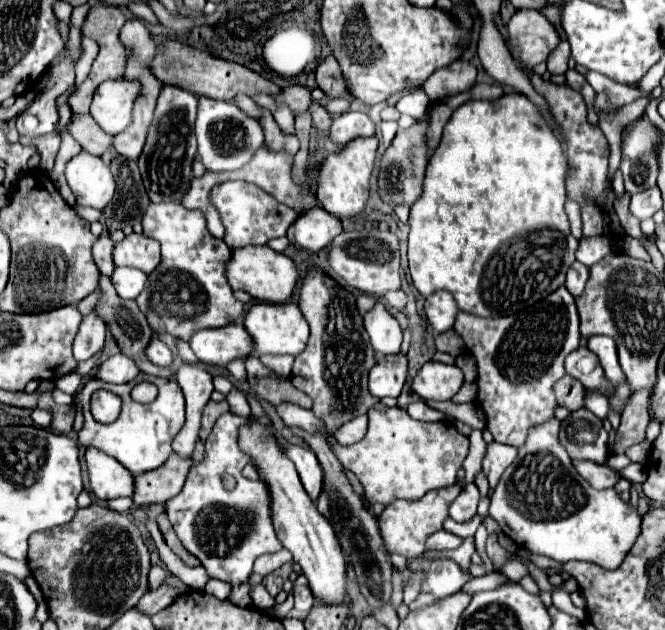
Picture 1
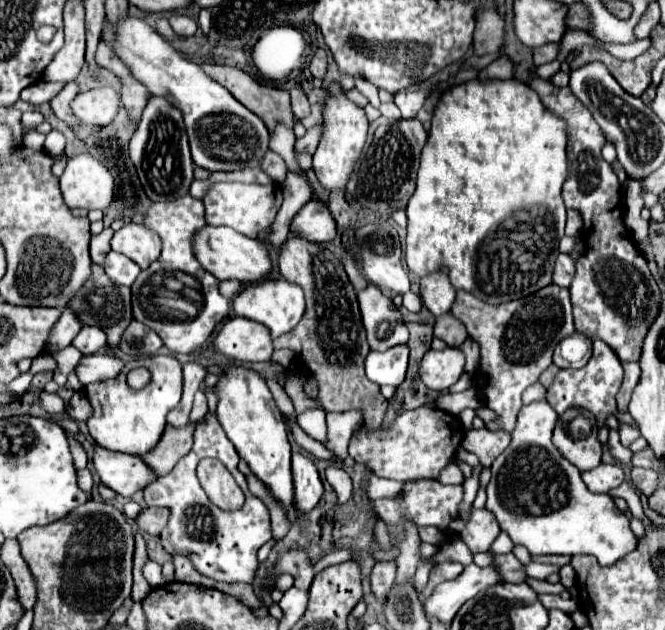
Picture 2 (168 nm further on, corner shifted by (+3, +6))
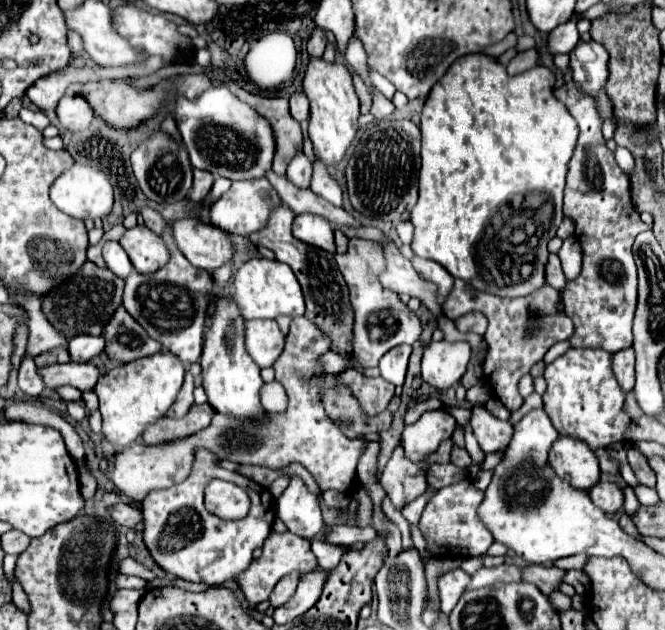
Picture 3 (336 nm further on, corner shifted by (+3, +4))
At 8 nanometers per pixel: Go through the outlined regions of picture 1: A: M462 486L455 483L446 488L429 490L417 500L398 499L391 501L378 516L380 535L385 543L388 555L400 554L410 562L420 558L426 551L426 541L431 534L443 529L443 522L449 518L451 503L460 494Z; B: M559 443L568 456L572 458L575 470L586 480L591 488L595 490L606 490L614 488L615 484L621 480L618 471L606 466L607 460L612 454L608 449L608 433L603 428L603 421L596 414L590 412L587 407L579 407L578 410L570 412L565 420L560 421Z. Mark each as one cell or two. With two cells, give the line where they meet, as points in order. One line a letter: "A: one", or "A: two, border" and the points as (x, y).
A: one
B: two, border (572, 461), (579, 459), (605, 464)

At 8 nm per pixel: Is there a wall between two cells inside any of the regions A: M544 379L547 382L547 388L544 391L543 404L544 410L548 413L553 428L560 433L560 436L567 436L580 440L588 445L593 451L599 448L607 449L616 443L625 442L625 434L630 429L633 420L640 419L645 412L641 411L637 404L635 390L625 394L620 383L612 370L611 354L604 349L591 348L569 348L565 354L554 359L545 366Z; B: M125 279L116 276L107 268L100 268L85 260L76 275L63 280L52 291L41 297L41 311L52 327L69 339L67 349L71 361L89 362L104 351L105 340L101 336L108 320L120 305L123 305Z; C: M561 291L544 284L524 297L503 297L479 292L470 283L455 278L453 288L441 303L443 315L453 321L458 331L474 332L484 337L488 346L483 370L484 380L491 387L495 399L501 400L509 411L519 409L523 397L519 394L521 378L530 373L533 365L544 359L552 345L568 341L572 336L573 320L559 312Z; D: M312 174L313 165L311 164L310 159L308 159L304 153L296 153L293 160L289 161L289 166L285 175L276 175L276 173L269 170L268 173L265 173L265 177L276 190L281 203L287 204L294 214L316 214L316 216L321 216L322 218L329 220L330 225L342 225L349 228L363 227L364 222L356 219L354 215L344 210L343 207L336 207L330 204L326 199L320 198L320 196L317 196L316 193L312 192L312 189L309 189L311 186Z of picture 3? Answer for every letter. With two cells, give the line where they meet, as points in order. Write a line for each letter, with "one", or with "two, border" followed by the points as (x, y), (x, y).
A: two, border (626, 394), (624, 409), (632, 421)
B: two, border (100, 335), (84, 333), (69, 339)
C: two, border (453, 321), (467, 311), (478, 310), (488, 322), (483, 335)
D: two, border (286, 175), (286, 178), (298, 187), (308, 189)

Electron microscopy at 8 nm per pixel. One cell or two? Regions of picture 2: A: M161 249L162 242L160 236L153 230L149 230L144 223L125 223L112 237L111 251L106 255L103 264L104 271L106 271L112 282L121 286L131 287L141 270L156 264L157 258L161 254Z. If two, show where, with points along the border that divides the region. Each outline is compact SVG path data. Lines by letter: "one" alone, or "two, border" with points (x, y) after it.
A: two, border (111, 251), (115, 250), (123, 253), (141, 269)

